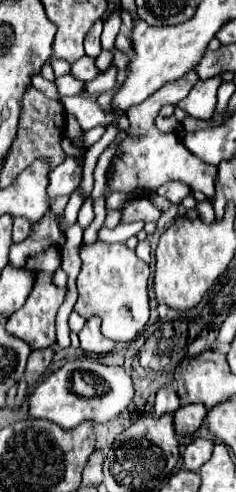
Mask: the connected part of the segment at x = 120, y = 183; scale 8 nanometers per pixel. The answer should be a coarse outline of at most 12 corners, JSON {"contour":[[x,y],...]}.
{"contour":[[196,71],[126,111],[128,139],[112,159],[112,191],[186,183],[216,193],[216,167],[176,133],[154,127],[160,107],[184,99]]}

